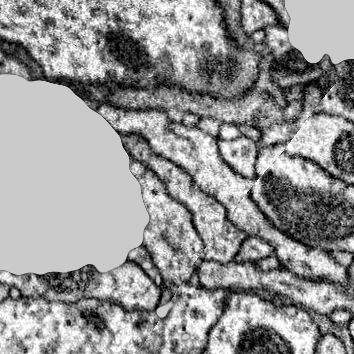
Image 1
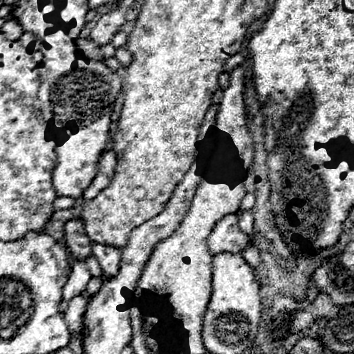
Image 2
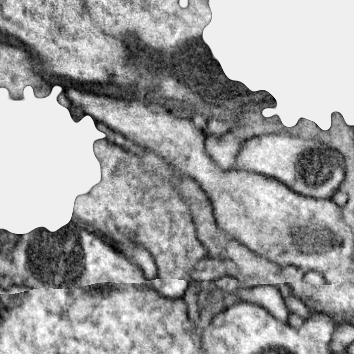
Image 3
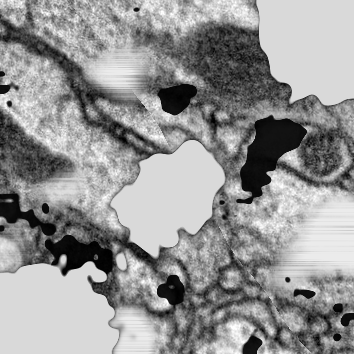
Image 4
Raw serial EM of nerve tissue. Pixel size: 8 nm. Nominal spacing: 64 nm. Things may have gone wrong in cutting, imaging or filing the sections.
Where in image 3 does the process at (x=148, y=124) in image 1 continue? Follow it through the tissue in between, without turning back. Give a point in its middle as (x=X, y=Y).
(x=276, y=224)

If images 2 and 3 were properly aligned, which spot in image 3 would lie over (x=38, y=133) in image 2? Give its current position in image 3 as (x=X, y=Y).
(x=117, y=296)

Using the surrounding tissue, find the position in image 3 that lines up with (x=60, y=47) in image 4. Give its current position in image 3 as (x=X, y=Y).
(x=31, y=39)

